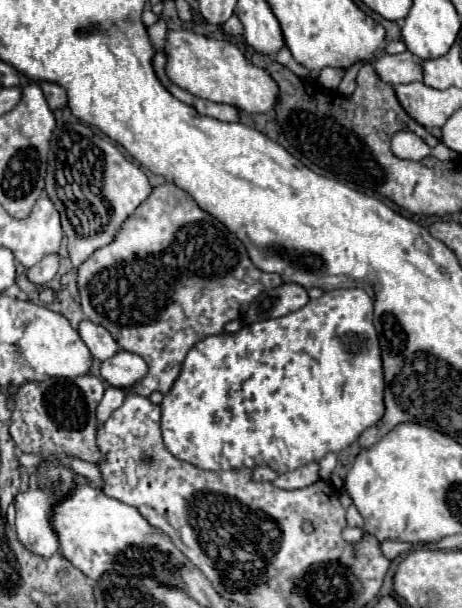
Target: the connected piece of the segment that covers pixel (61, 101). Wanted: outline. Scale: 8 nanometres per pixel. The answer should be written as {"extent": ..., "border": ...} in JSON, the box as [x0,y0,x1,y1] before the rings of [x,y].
{"extent":[41,82,67,110],"border":[[[41,82],[41,88],[45,92],[49,108],[57,110],[57,108],[65,108],[67,106],[67,94],[65,94],[65,90],[59,84],[55,84],[55,82]]]}

